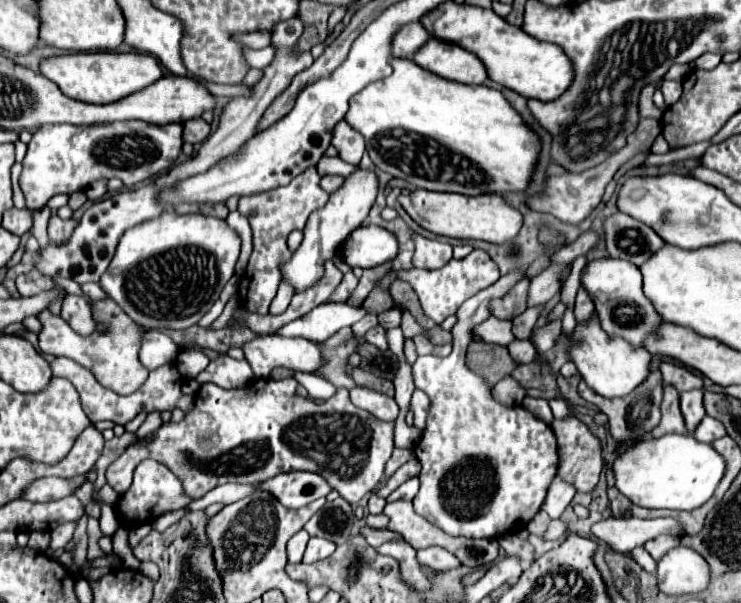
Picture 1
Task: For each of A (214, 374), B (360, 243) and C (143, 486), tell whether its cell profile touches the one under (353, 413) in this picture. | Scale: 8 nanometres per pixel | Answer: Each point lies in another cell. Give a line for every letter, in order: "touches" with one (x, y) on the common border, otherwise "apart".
A: touches (225, 388)
B: apart
C: touches (167, 469)

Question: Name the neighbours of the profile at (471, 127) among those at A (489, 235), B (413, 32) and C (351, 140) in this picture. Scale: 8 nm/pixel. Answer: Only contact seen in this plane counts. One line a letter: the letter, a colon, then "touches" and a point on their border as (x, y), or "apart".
A: touches (458, 193)
B: touches (401, 57)
C: touches (357, 131)

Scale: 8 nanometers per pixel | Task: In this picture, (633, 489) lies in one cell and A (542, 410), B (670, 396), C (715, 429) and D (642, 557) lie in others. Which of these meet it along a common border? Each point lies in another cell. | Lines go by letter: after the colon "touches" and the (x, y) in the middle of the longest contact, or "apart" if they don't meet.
A: apart
B: touches (667, 434)
C: touches (700, 441)
D: apart

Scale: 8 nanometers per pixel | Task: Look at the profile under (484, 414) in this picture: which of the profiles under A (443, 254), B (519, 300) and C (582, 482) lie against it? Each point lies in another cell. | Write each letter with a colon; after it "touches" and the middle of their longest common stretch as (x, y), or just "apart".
A: apart
B: touches (502, 295)
C: touches (557, 447)

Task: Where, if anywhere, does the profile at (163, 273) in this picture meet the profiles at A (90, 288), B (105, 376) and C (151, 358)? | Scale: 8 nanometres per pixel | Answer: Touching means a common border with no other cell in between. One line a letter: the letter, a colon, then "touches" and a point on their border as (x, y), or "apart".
A: touches (102, 289)
B: touches (125, 312)
C: touches (155, 328)

